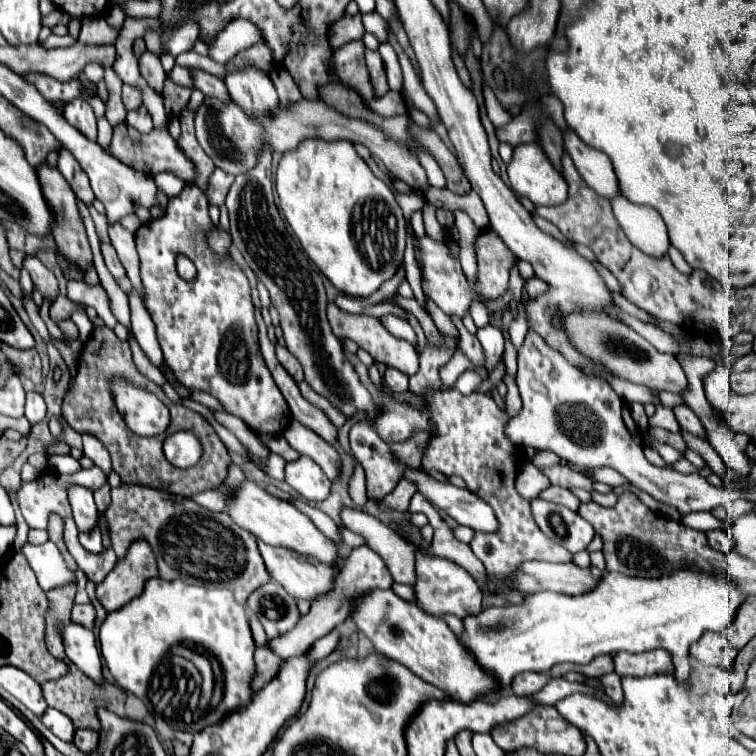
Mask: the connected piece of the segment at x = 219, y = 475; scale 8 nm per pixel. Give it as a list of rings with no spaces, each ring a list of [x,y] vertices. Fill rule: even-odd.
[[[98,327],[92,331],[90,339],[86,341],[86,345],[78,357],[78,375],[76,375],[74,389],[64,397],[62,411],[64,411],[66,423],[70,427],[74,427],[78,433],[88,433],[88,431],[94,433],[106,445],[106,449],[110,451],[110,457],[112,457],[112,469],[120,475],[120,479],[124,483],[154,485],[158,489],[164,489],[164,491],[168,491],[172,495],[180,495],[180,497],[192,497],[200,491],[216,489],[226,477],[230,455],[228,455],[224,443],[220,441],[220,437],[216,435],[216,431],[212,429],[212,425],[200,413],[196,413],[184,405],[172,403],[160,387],[146,387],[158,399],[162,399],[166,403],[166,407],[170,409],[170,425],[164,433],[154,435],[154,437],[136,435],[134,431],[130,431],[126,427],[120,411],[116,409],[112,389],[110,389],[112,377],[132,377],[132,383],[134,383],[134,377],[144,377],[144,375],[136,369],[136,365],[132,361],[128,341],[120,341],[114,335],[114,331],[108,327]],[[174,431],[192,431],[192,433],[196,433],[198,441],[202,443],[202,457],[190,469],[178,469],[178,467],[170,465],[168,459],[164,457],[162,441],[164,441],[164,437],[168,437]]]

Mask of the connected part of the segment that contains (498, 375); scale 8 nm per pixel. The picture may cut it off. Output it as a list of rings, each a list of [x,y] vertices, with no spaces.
[[[498,361],[498,367],[489,373],[488,379],[476,389],[476,392],[487,393],[495,388],[504,377],[504,371],[502,371],[502,367],[504,367],[504,365],[502,365],[502,361]]]

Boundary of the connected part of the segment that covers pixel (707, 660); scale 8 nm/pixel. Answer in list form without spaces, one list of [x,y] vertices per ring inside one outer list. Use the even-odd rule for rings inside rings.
[[[706,631],[694,645],[690,645],[690,655],[704,665],[718,665],[730,671],[736,659],[736,649],[726,643],[726,635]]]

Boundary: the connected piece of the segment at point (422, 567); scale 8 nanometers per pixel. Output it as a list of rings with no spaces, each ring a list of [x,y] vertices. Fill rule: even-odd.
[[[416,547],[416,583],[414,583],[414,595],[416,595],[416,603],[428,613],[428,615],[456,615],[460,619],[474,615],[482,609],[482,591],[478,589],[476,581],[472,579],[472,575],[442,557],[436,557],[432,553],[422,553],[420,547]]]

